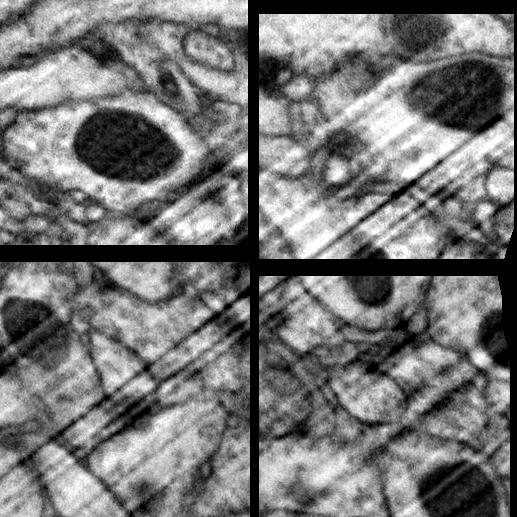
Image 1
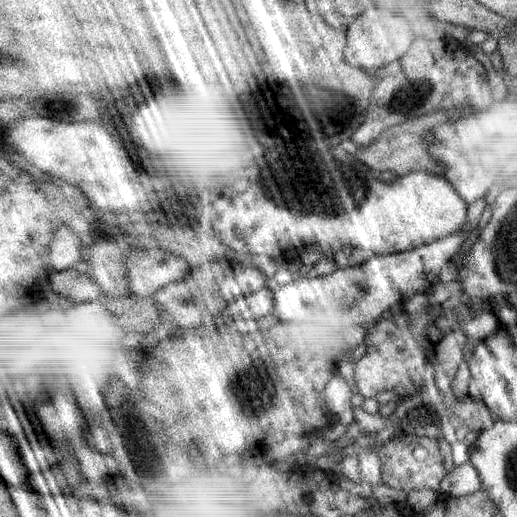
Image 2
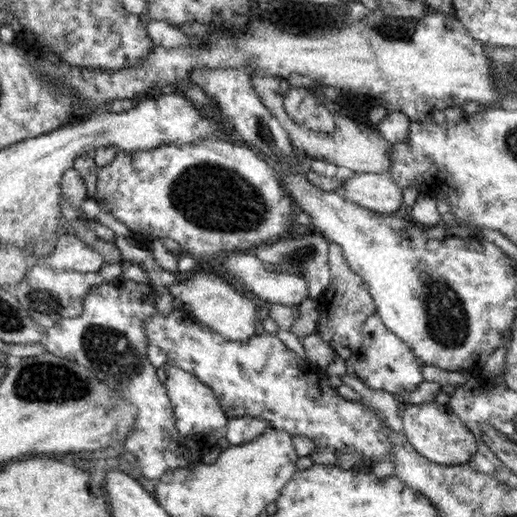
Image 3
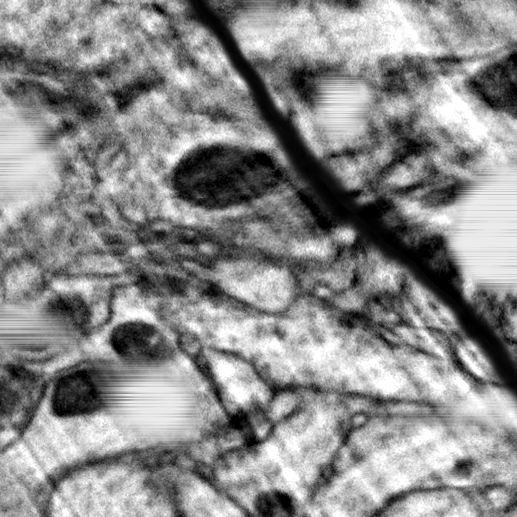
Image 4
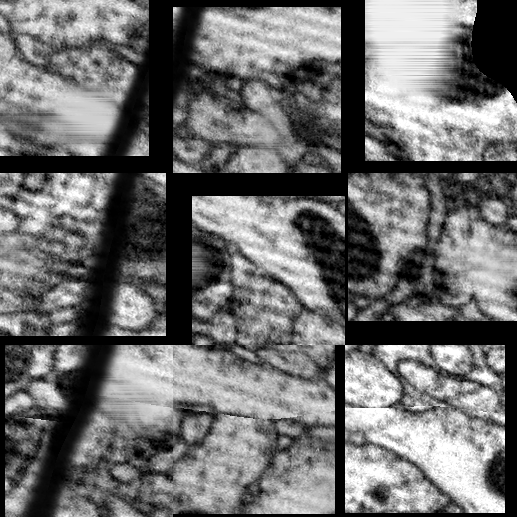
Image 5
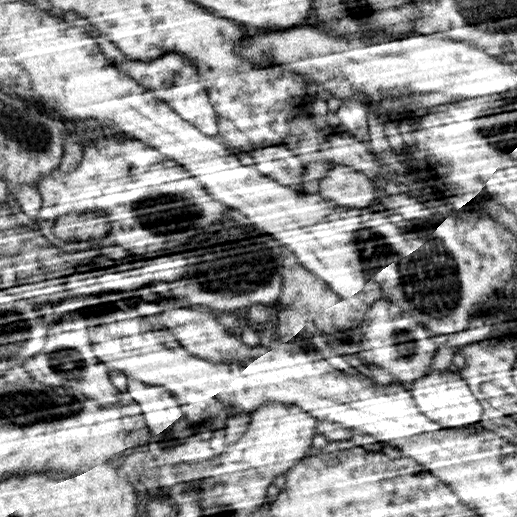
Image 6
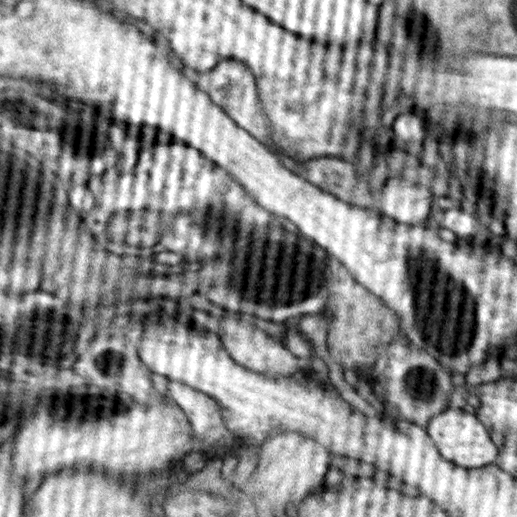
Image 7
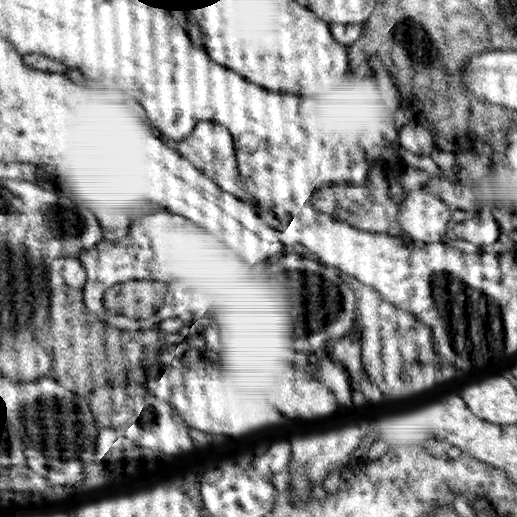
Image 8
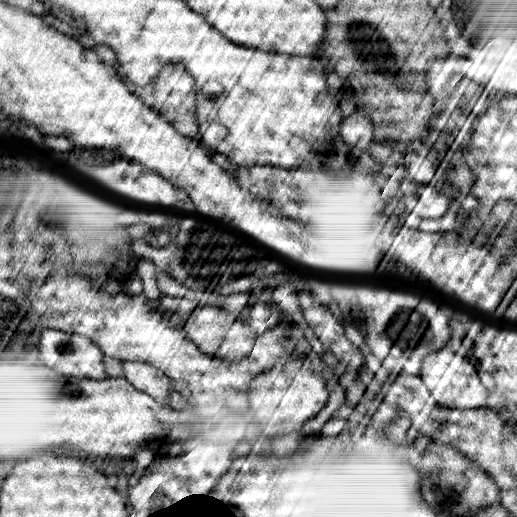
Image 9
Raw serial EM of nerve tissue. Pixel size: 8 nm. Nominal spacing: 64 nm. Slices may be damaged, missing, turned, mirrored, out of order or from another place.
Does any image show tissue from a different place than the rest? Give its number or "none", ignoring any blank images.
2

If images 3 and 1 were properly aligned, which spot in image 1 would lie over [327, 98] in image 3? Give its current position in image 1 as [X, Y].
[225, 37]

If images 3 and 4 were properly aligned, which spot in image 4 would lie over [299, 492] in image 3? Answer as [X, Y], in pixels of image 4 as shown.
[356, 451]

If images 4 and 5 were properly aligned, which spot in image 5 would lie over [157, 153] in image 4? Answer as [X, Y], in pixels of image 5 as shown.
[84, 189]

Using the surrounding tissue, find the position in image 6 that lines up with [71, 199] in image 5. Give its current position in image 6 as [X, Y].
[95, 189]

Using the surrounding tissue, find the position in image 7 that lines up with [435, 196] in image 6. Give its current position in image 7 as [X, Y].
[487, 213]

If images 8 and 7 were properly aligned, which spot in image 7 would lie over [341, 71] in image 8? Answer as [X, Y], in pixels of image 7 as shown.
[372, 28]

